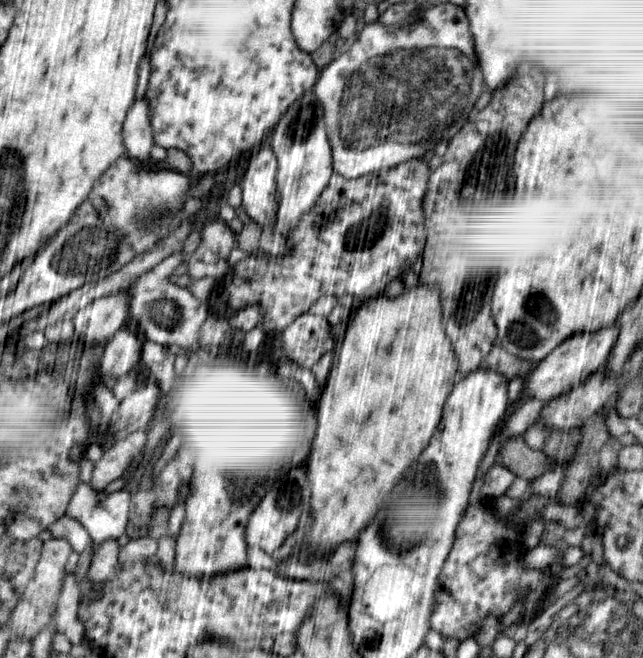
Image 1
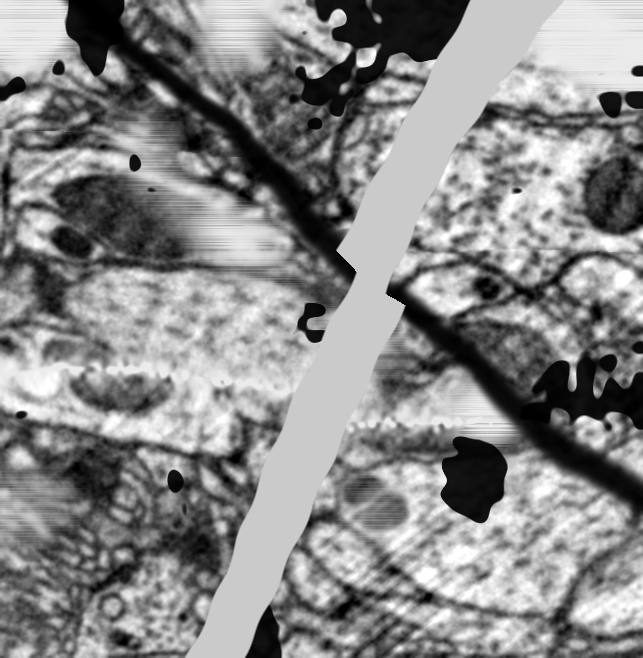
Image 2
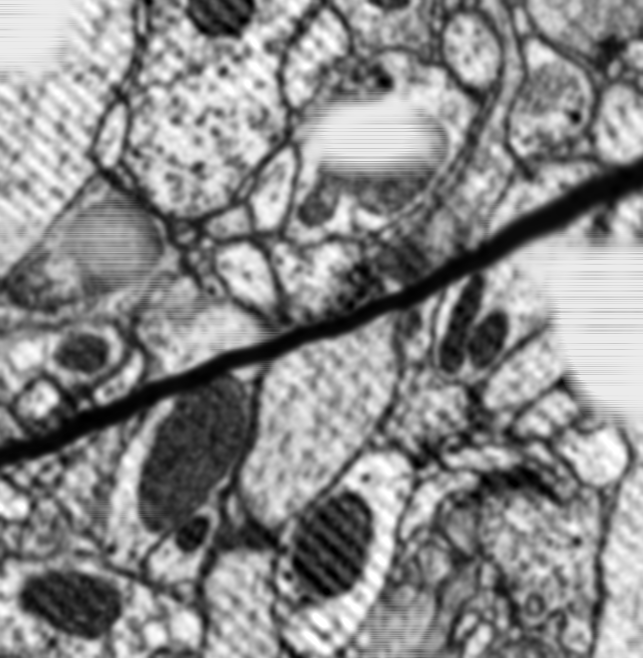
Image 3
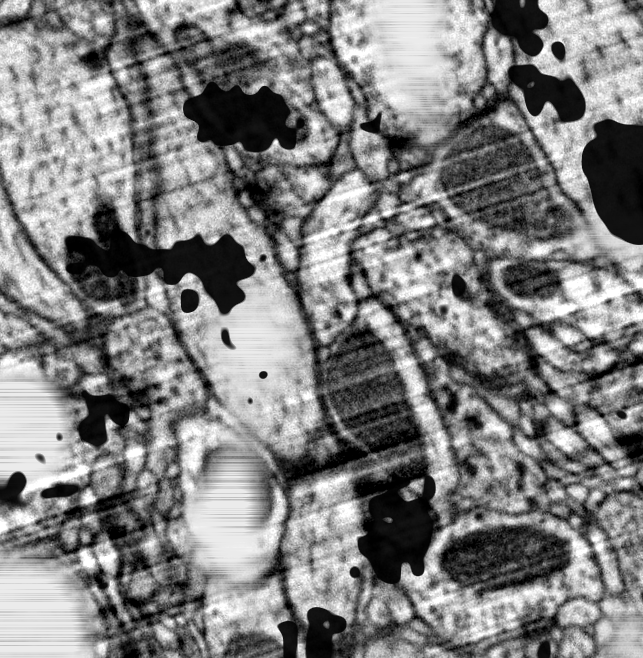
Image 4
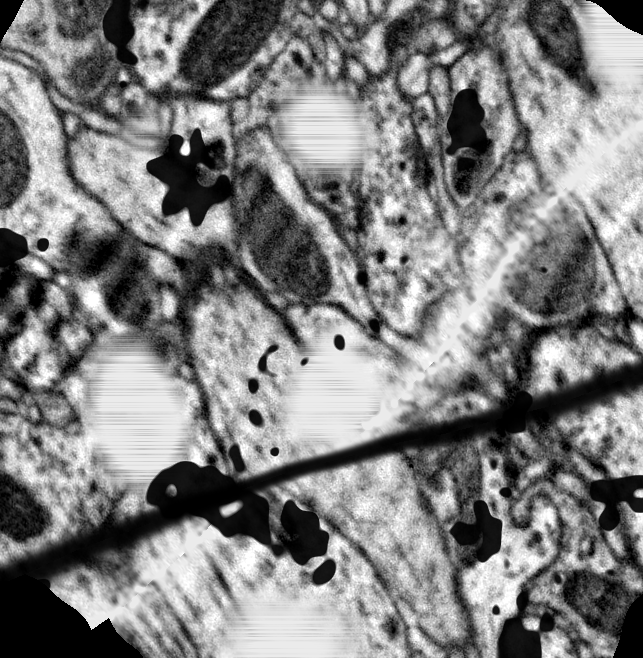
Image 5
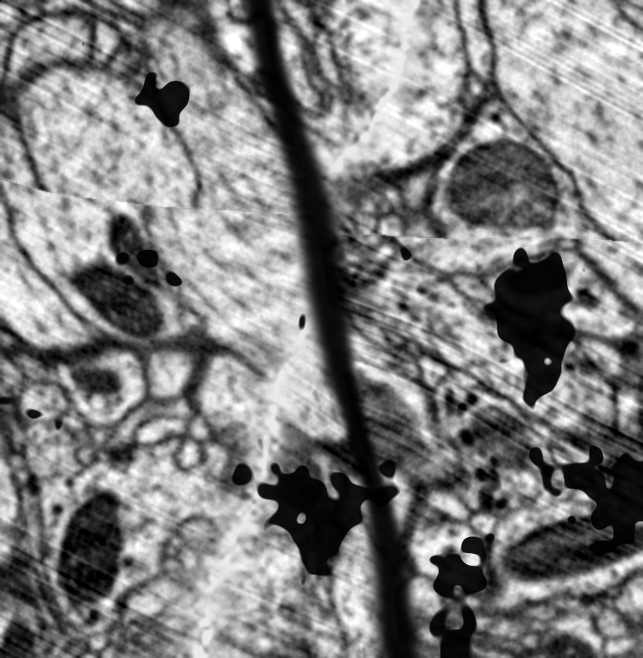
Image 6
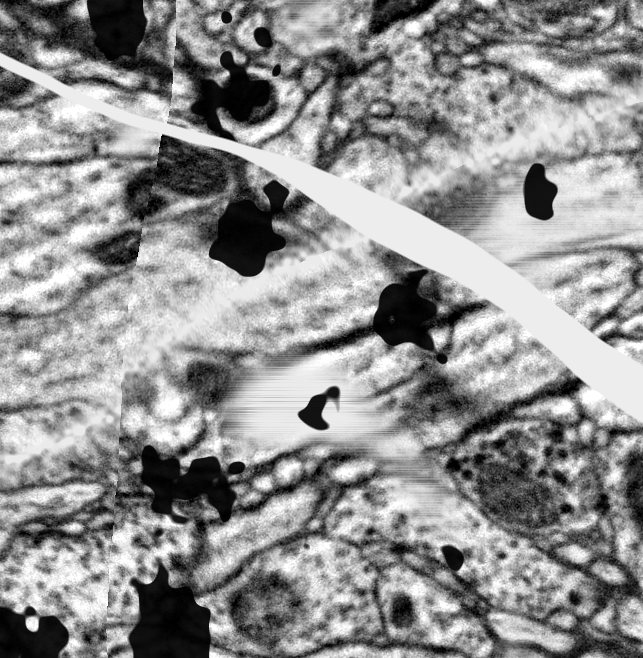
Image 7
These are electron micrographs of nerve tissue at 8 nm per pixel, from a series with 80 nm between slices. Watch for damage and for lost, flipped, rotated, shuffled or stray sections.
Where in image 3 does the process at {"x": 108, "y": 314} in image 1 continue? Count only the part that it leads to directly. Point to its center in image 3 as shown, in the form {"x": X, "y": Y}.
{"x": 44, "y": 399}

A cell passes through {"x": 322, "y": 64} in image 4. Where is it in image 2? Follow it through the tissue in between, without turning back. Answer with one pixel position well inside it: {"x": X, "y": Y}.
{"x": 440, "y": 293}

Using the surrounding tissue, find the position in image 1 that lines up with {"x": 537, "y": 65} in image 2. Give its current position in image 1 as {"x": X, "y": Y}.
{"x": 105, "y": 26}

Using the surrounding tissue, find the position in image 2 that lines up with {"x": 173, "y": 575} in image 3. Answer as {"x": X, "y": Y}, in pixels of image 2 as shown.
{"x": 17, "y": 225}

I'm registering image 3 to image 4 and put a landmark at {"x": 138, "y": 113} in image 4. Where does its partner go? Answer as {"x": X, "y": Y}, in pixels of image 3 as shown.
{"x": 476, "y": 221}

